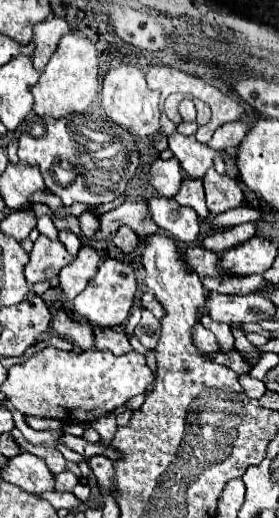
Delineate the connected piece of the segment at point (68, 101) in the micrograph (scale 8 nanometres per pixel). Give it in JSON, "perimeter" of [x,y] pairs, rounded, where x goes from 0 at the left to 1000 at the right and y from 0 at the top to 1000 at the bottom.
{"perimeter":[[[237,64],[201,98],[186,102],[165,133],[143,145],[143,156],[115,168],[122,214],[136,222],[229,226],[244,218],[308,218],[330,203],[330,191],[351,180],[351,98],[337,83],[294,64]]]}

